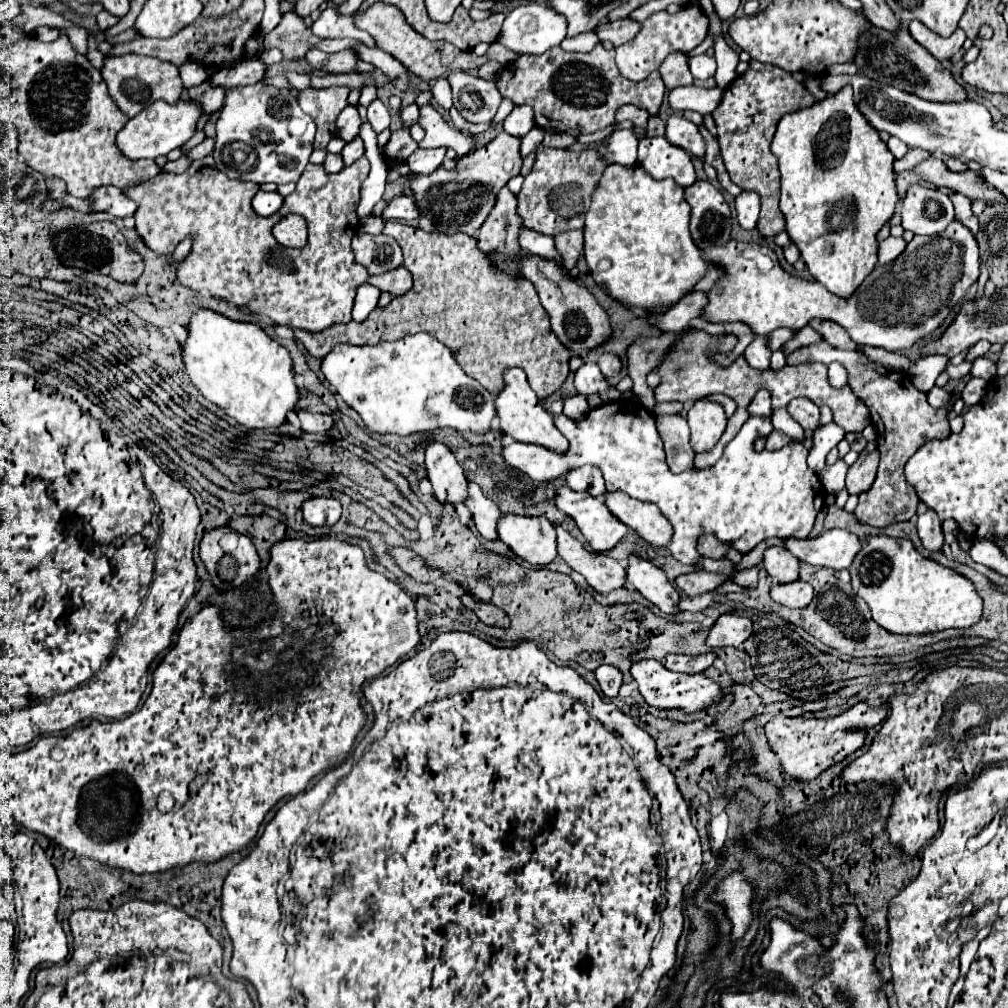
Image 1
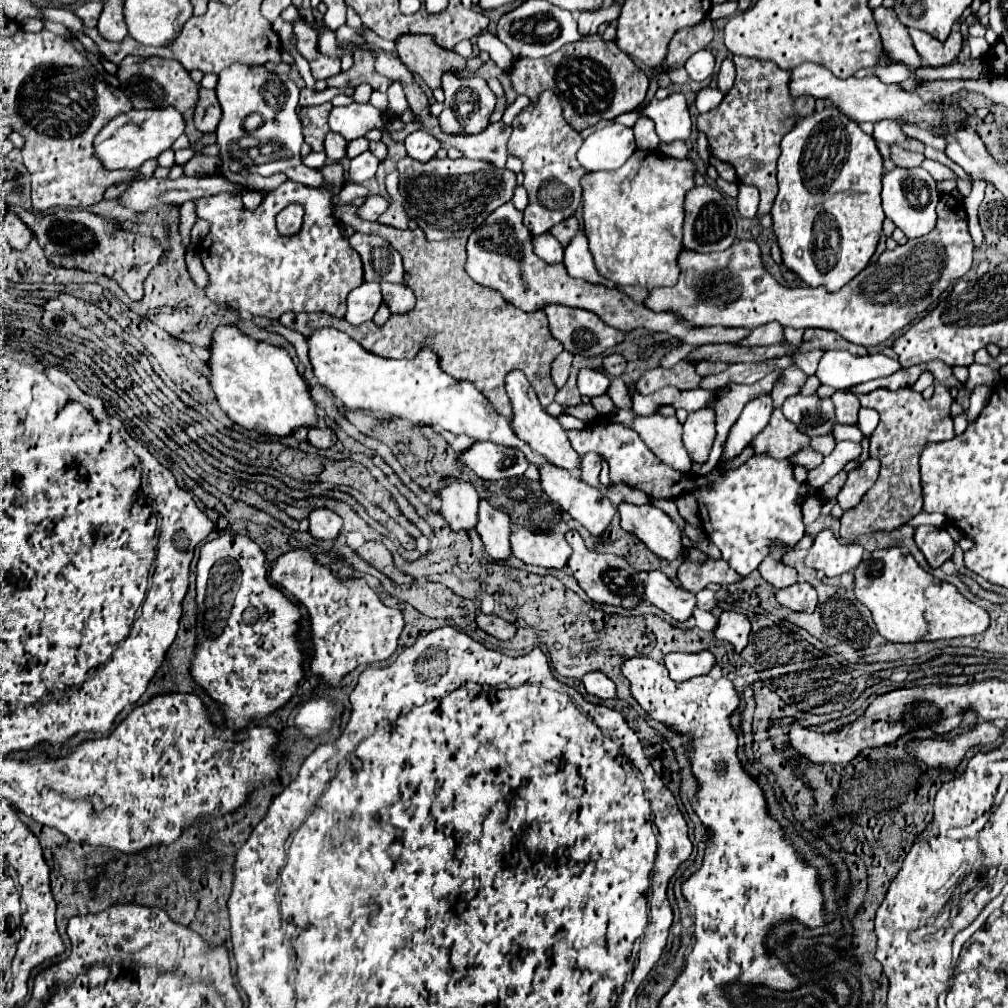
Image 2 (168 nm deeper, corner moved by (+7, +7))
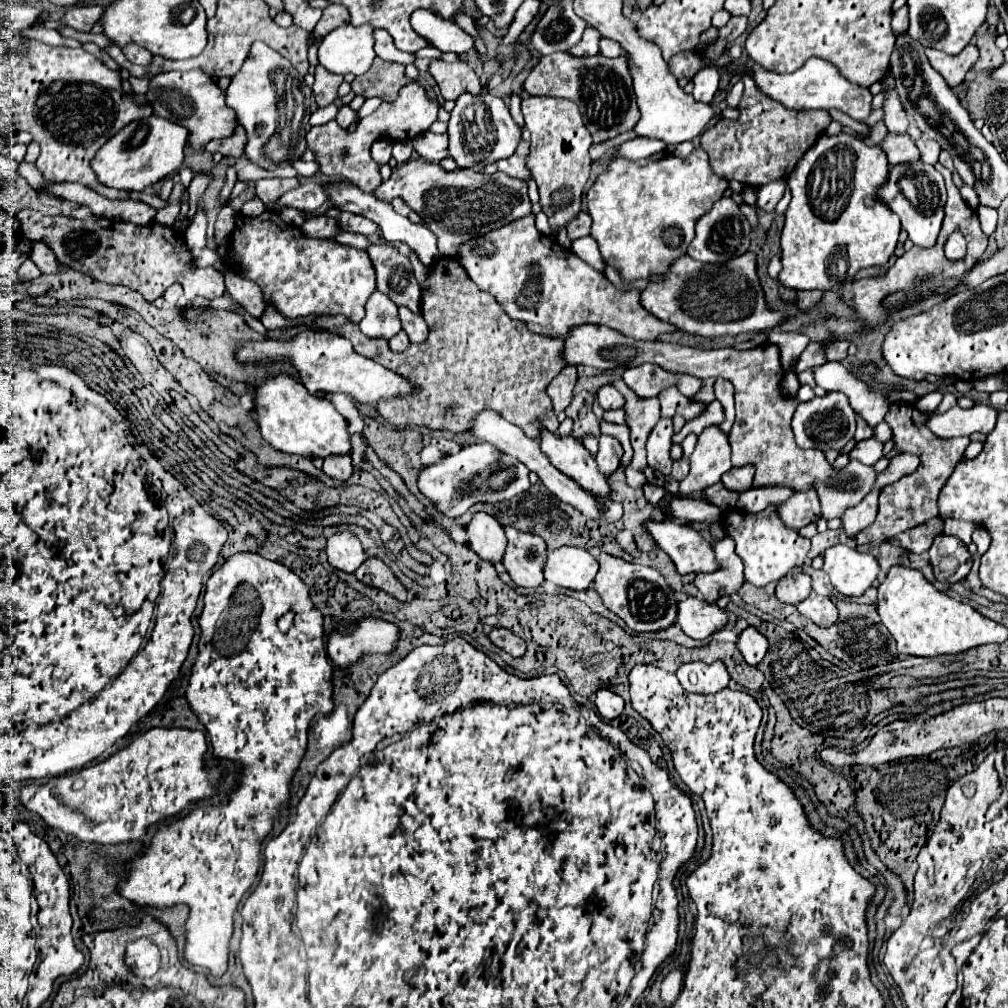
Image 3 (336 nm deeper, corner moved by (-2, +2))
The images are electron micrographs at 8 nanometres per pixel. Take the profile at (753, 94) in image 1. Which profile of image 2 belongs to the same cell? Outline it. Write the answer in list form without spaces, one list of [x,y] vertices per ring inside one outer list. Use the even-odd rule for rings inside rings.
[[[733,56],[733,62],[737,66],[737,78],[735,78],[733,88],[723,96],[723,102],[715,110],[699,114],[697,128],[707,134],[713,156],[731,164],[735,168],[737,180],[741,184],[751,184],[759,190],[761,202],[759,202],[757,218],[761,218],[763,214],[771,212],[771,206],[773,206],[773,200],[777,194],[777,170],[775,170],[775,166],[777,166],[777,158],[779,158],[779,142],[781,142],[785,130],[789,130],[789,126],[793,126],[793,118],[807,116],[815,110],[815,98],[811,98],[811,96],[793,98],[789,94],[791,72],[781,70],[775,62],[747,58],[747,56]]]

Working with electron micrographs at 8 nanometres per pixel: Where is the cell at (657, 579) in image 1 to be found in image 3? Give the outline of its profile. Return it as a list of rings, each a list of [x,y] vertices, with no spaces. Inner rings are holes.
[[[686,597],[678,603],[678,625],[692,639],[708,639],[714,631],[726,627],[728,615],[714,603],[698,597]]]

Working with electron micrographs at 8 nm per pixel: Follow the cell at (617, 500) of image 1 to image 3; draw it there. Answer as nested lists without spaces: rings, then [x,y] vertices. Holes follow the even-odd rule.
[[[672,521],[646,523],[650,535],[674,561],[678,573],[710,573],[720,565],[714,557],[712,543],[696,529]]]

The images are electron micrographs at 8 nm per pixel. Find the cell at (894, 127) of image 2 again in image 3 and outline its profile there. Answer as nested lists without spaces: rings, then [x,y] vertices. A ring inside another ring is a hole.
[[[884,89],[884,123],[890,133],[906,133],[908,129],[908,117],[906,111],[898,99],[898,93],[894,89]]]

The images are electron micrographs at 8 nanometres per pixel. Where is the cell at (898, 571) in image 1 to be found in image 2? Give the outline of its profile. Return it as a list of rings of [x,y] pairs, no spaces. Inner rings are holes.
[[[877,548],[855,570],[855,596],[863,602],[889,642],[919,642],[957,636],[975,636],[987,630],[989,614],[969,602],[953,584],[935,580],[905,548]]]

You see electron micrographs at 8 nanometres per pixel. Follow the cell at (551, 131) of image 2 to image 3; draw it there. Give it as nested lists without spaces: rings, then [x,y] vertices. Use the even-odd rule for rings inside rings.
[[[530,97],[522,99],[522,115],[526,129],[532,135],[530,149],[530,171],[540,191],[542,211],[548,215],[548,221],[554,229],[570,223],[580,211],[582,191],[590,177],[590,155],[592,135],[586,129],[578,107],[566,99],[554,97]]]

